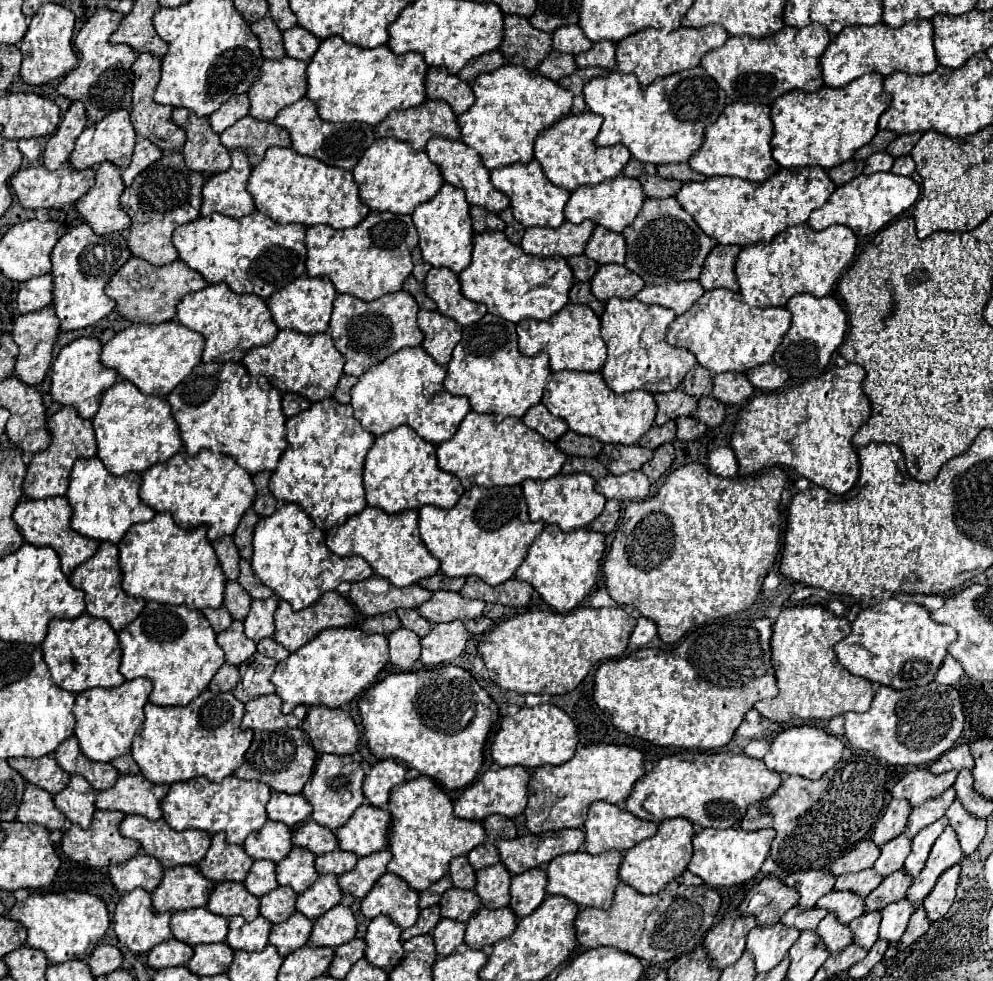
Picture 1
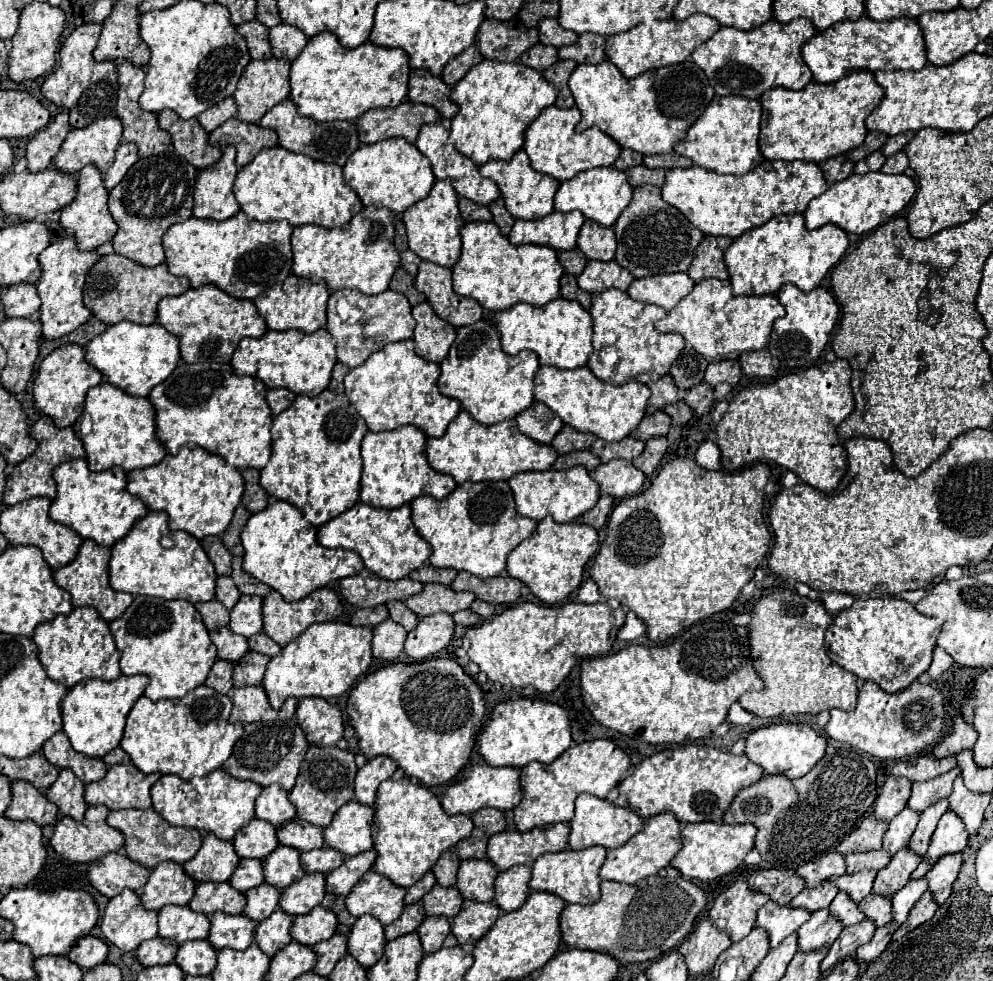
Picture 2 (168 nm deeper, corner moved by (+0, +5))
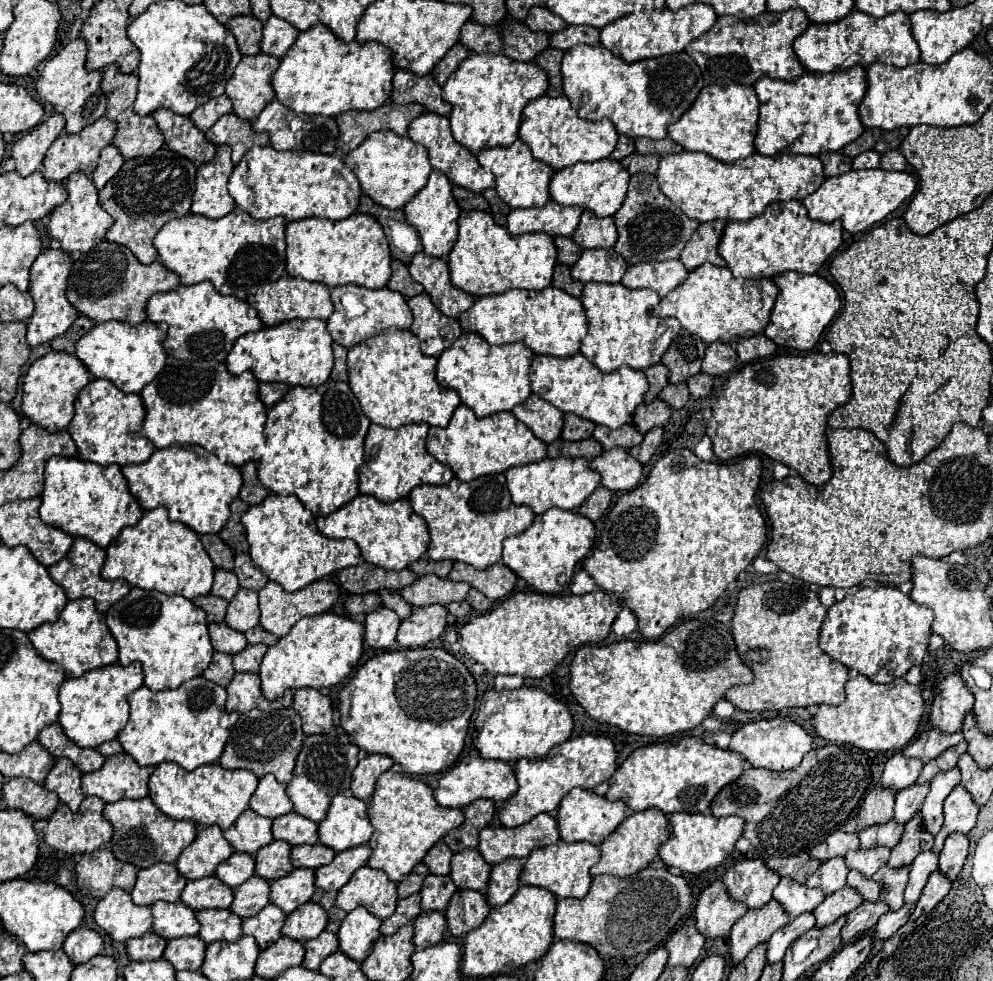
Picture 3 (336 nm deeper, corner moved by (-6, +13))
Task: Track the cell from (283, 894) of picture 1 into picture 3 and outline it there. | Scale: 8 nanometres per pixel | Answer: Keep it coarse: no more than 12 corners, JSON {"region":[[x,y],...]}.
{"region":[[248,878],[234,888],[230,910],[240,918],[256,916],[270,904],[270,882]]}

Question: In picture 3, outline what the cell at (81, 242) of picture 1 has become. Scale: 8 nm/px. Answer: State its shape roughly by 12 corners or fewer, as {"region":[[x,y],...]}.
{"region":[[46,248],[30,270],[30,346],[80,316],[66,298],[72,258]]}

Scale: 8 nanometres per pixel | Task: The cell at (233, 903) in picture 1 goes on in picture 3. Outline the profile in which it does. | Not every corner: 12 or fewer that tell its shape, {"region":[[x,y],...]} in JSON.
{"region":[[216,876],[190,880],[180,900],[192,910],[230,908],[234,890]]}

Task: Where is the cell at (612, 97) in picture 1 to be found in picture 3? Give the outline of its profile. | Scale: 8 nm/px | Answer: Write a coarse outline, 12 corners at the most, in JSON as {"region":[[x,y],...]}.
{"region":[[602,46],[562,58],[580,118],[666,138],[704,88],[686,52],[624,64]]}

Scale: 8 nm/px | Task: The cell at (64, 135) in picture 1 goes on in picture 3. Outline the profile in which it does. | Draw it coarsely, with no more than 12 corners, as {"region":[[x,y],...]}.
{"region":[[62,114],[26,132],[12,150],[16,170],[40,170],[52,142],[64,132]]}

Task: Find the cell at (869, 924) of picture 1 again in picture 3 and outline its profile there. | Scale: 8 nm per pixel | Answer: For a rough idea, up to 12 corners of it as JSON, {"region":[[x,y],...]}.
{"region":[[880,868],[872,880],[882,886],[890,910],[902,908],[908,868]]}

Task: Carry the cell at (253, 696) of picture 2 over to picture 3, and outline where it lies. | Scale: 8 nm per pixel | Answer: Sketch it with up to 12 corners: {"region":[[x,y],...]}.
{"region":[[234,674],[226,708],[248,712],[272,708],[262,696],[258,674]]}

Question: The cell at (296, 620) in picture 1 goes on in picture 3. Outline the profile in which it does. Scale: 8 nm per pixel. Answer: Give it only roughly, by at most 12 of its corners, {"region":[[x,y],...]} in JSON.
{"region":[[316,580],[288,594],[278,582],[260,592],[260,624],[286,636],[304,616],[328,612],[338,584]]}

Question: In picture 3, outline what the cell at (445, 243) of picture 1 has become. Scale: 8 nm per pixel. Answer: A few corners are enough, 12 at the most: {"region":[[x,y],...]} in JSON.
{"region":[[444,172],[404,206],[424,252],[448,256],[460,208]]}

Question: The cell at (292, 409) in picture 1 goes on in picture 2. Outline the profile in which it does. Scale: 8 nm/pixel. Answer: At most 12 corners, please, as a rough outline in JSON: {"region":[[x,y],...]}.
{"region":[[284,388],[266,392],[270,412],[276,416],[292,404],[294,392]]}

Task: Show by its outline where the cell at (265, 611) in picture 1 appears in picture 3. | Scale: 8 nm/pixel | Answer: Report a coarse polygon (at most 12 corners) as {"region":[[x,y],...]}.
{"region":[[238,590],[226,624],[246,632],[260,624],[258,592]]}

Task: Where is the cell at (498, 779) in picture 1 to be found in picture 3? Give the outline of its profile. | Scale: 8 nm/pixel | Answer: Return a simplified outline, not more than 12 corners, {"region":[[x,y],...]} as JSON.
{"region":[[464,756],[434,790],[438,804],[466,808],[518,790],[514,766]]}

